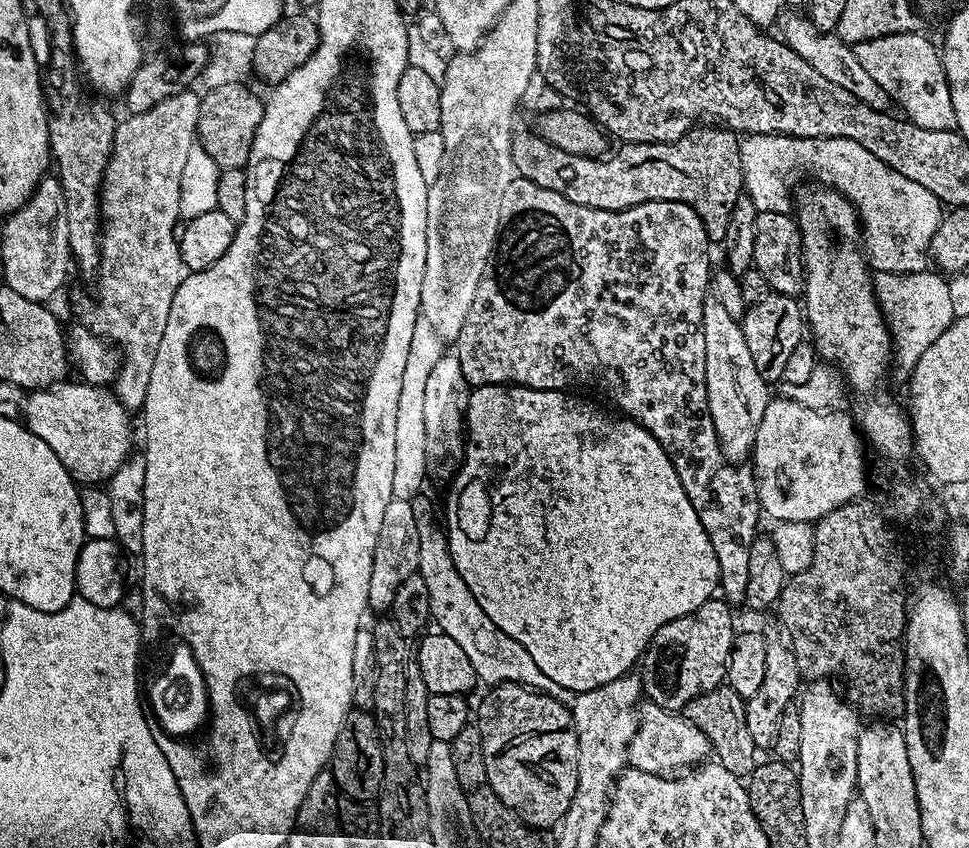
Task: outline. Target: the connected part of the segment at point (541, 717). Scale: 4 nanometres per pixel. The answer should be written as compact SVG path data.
M497 684L487 691L480 709L474 712L474 724L481 732L487 787L492 788L529 829L555 829L570 810L570 802L578 790L578 734L572 727L571 707L547 696L547 691L525 688L523 684Z

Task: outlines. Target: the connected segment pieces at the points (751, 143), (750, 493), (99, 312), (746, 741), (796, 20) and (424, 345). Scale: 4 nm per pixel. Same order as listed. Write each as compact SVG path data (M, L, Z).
M745 135L740 140L740 161L742 162L742 170L744 171L743 191L753 200L753 204L758 212L788 212L790 208L790 196L788 200L788 187L795 182L799 176L813 176L813 181L819 182L821 185L836 189L844 195L847 200L851 201L856 207L856 215L861 220L861 229L863 232L862 244L866 251L866 258L869 267L876 272L892 272L905 274L907 272L919 271L920 264L914 259L919 252L922 252L922 246L926 246L932 240L940 218L943 215L944 208L934 194L926 189L926 186L918 186L918 182L912 182L910 178L905 178L897 171L890 170L888 166L882 162L878 162L878 158L874 158L874 154L870 154L870 150L866 150L866 146L858 146L858 142L854 142L850 138L806 138L802 136L749 136Z
M513 178L510 182L510 186L506 186L506 194L502 194L502 210L498 210L498 226L500 227L500 235L497 239L496 247L493 248L492 256L489 257L482 270L482 276L478 278L478 288L474 293L474 302L470 302L470 310L466 314L466 322L454 342L454 355L458 358L458 362L462 362L462 374L468 380L469 385L506 384L509 386L519 386L521 388L543 388L545 390L580 390L576 388L584 387L604 388L605 394L621 408L619 411L623 413L627 419L634 420L637 424L640 424L658 441L662 446L662 450L666 450L666 454L670 458L674 470L678 470L678 478L682 478L682 486L686 490L686 494L690 498L690 502L694 506L694 510L698 514L698 518L702 522L706 534L710 538L710 546L714 546L714 554L718 558L718 570L720 571L719 591L722 593L723 599L728 601L729 605L743 605L746 601L746 584L750 582L750 546L758 535L758 529L756 529L756 527L759 526L760 520L762 521L762 513L760 510L760 499L756 493L756 477L751 467L724 466L728 468L712 468L712 450L714 454L714 445L717 443L717 439L716 431L714 430L714 422L712 421L710 410L708 409L708 395L706 394L706 338L702 334L704 297L710 288L710 269L708 270L708 247L710 247L710 241L706 234L706 226L702 222L702 218L698 218L698 214L690 206L686 206L682 202L670 202L669 200L642 202L638 206L630 206L626 210L594 210L590 206L578 206L578 202L570 202L570 198L562 198L562 194L558 194L554 190L546 190L542 186L538 186L529 180Z
M185 90L175 92L170 98L158 102L153 108L146 110L146 114L125 115L124 120L121 119L116 125L114 146L104 171L104 180L100 183L100 219L103 224L100 238L100 270L94 280L96 283L96 301L86 305L81 310L78 320L79 323L86 325L95 336L101 336L109 344L115 344L119 348L121 354L120 369L114 381L114 393L118 402L122 402L122 406L129 410L143 409L146 402L146 390L150 386L150 370L154 370L154 354L158 354L158 345L162 342L162 333L166 330L166 318L170 318L170 302L174 298L174 290L178 290L178 286L186 275L186 269L180 257L180 242L174 240L172 233L174 233L175 224L182 220L178 206L178 194L182 190L182 169L186 166L186 157L190 154L193 144L197 143L196 127L198 126L200 104L201 97Z
M721 686L686 702L682 715L694 726L706 734L715 759L730 774L747 778L752 775L758 763L758 749L750 730L746 726L746 706L744 699L727 686Z
M788 14L788 17L786 16L779 21L778 29L780 28L781 32L779 35L784 43L790 46L790 50L794 50L794 54L798 54L806 62L810 62L810 66L814 66L814 70L818 70L818 74L823 74L828 81L850 90L850 94L854 94L854 98L866 102L866 106L882 109L889 107L890 97L886 94L886 90L882 90L882 86L878 86L878 82L874 82L874 78L870 78L870 74L863 68L862 62L858 62L853 45L842 42L832 32L820 32L813 26L807 15Z
M423 318L417 320L414 335L410 337L410 354L406 354L406 366L402 373L402 390L398 397L398 419L394 433L394 490L393 500L410 500L425 491L424 479L430 472L430 461L426 454L426 422L424 421L424 391L430 370L434 362L445 355L446 346L438 334L430 327L430 322Z

